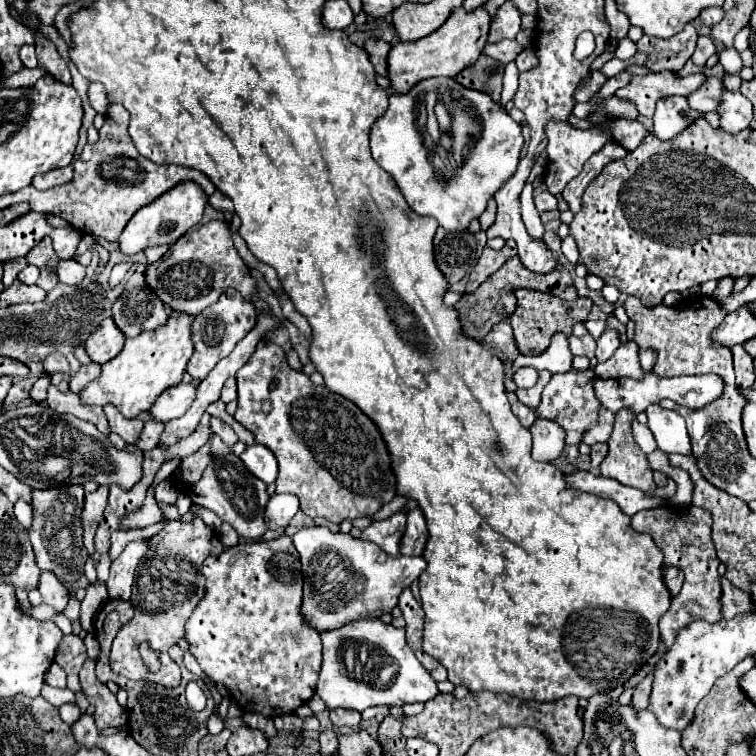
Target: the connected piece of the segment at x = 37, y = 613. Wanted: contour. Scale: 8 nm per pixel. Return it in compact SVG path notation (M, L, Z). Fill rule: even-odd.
M39 604L39 606L33 606L33 608L21 608L19 606L19 610L23 612L23 614L27 614L27 616L31 616L31 618L35 618L35 620L51 620L57 612L51 608L51 606L47 606L47 604Z

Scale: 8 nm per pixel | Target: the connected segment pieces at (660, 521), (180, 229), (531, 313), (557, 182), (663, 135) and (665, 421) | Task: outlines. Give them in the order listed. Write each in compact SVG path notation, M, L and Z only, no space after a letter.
M667 506L663 510L643 510L631 518L631 526L639 534L649 534L657 548L663 552L663 568L675 566L685 574L681 592L673 598L671 608L661 616L659 632L667 648L673 644L675 634L693 620L717 622L721 620L721 582L717 566L721 564L711 538L711 516L707 510L697 506Z
M183 182L177 188L165 192L161 198L151 202L149 206L143 206L131 220L129 226L119 236L119 252L125 256L135 256L137 252L143 252L151 246L161 244L175 244L187 230L197 226L201 222L203 210L207 206L207 196L201 194L203 190L193 182Z
M527 288L513 290L513 294L517 298L517 310L511 316L511 326L513 326L517 350L525 356L537 356L537 354L545 352L551 344L553 334L557 334L557 332L561 332L569 338L573 332L573 324L587 320L587 314L593 306L593 302L589 298L577 298L577 300L569 302L569 300L561 300L557 296L527 290Z
M547 122L545 124L545 138L547 138L547 154L549 154L549 164L547 164L547 172L545 172L545 184L549 188L551 194L561 194L561 190L567 186L569 180L573 180L583 164L595 154L599 152L609 140L609 132L599 132L599 130L575 130L571 128L567 122Z
M677 96L661 98L657 102L657 108L653 114L653 130L651 132L659 140L671 140L679 132L683 132L693 120L697 120L697 116L701 116L701 114L697 110L689 108L685 98L677 98Z
M659 404L649 406L645 410L647 414L647 426L653 432L659 450L671 454L691 454L691 444L685 428L685 420L671 410L663 410Z

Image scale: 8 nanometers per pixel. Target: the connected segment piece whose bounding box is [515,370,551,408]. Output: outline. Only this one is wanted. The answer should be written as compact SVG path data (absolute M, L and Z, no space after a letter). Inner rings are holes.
M541 372L541 380L531 388L531 390L517 390L515 394L517 394L517 398L525 404L525 406L529 406L529 408L535 408L537 404L539 404L539 398L541 398L541 390L545 388L545 384L549 382L549 378L551 378L551 374L549 372Z

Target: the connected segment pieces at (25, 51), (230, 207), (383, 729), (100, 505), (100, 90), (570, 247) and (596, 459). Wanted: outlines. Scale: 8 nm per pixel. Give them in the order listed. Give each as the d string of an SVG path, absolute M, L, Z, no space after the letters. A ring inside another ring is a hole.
M25 44L21 48L21 62L25 68L35 68L37 66L37 58L35 58L35 46Z
M218 190L209 196L208 204L221 212L230 212L235 214L233 202Z
M387 716L379 724L379 744L383 750L403 750L405 748L405 736L401 734L401 718Z
M105 486L97 488L91 494L85 494L85 506L81 512L81 522L83 522L83 544L85 544L89 554L95 552L93 538L95 538L97 524L103 518L103 510L107 506L107 494L109 494L109 488L105 488Z
M91 82L91 84L89 84L89 90L87 90L87 96L89 96L91 106L93 106L99 114L105 114L105 112L107 112L109 100L107 100L105 86L103 86L101 82Z
M565 236L565 238L561 240L561 252L563 252L563 256L565 256L571 264L575 264L575 262L579 260L579 252L577 252L577 244L575 244L575 238L573 238L573 236Z
M597 443L591 446L591 466L597 468L607 454L607 443Z

